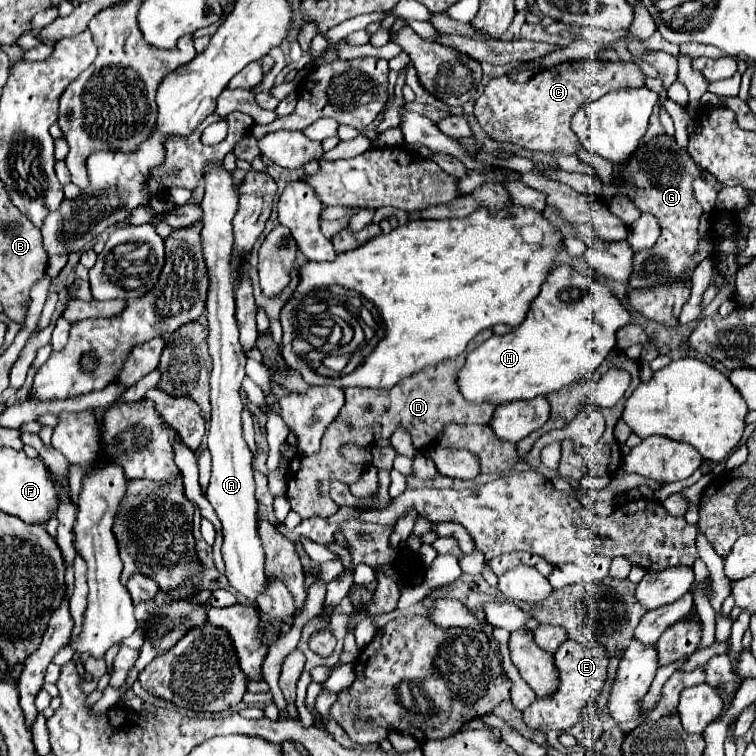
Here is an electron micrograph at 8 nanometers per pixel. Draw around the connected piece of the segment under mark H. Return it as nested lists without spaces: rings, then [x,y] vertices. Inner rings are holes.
[[[567,265],[555,267],[541,285],[541,293],[531,301],[525,321],[517,329],[501,337],[493,335],[467,355],[465,365],[457,373],[459,393],[469,403],[503,405],[511,401],[529,401],[537,395],[549,395],[553,391],[559,391],[561,387],[593,373],[603,363],[607,353],[615,347],[617,329],[627,323],[629,311],[621,305],[621,301],[611,293],[611,289],[603,281],[583,277],[571,271]]]

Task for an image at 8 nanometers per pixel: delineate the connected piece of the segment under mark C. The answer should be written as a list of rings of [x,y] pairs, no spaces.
[[[599,59],[565,61],[533,75],[527,83],[511,83],[507,75],[491,79],[475,101],[475,117],[497,141],[509,141],[545,153],[577,153],[579,141],[569,127],[571,115],[581,107],[581,103],[599,99],[613,89],[625,87],[643,87],[643,73],[633,63]]]

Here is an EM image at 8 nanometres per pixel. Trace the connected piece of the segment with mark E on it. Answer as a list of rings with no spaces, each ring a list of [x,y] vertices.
[[[567,639],[555,653],[555,661],[557,661],[557,669],[561,671],[561,687],[559,691],[555,691],[553,695],[549,695],[549,699],[537,699],[533,701],[525,711],[523,711],[523,719],[529,727],[539,729],[543,733],[551,731],[551,729],[571,729],[579,717],[581,711],[587,703],[601,695],[603,685],[607,681],[607,665],[609,665],[609,655],[607,649],[601,645],[593,645],[593,647],[585,647],[573,639]]]

